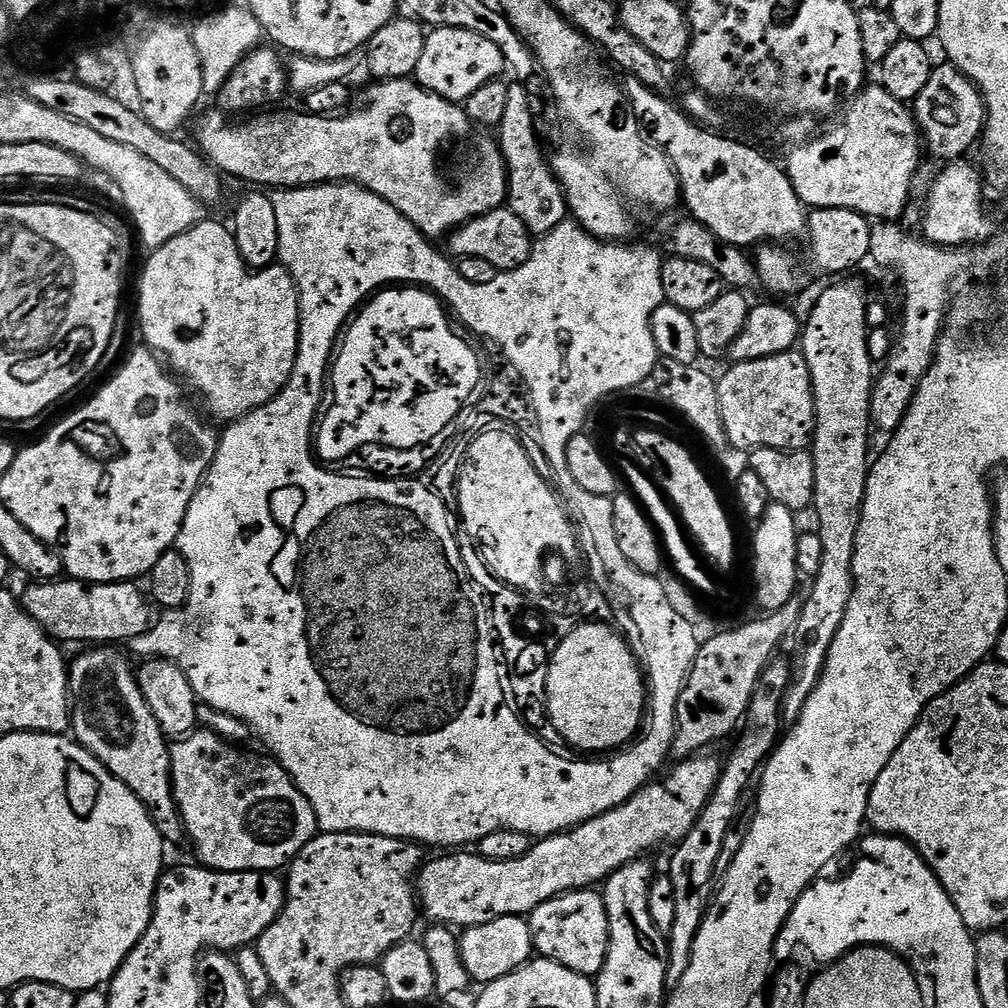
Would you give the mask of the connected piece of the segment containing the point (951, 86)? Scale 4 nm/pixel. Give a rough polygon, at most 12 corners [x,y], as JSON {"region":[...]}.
{"region":[[950,62],[914,101],[923,147],[955,162],[984,128],[980,89]]}

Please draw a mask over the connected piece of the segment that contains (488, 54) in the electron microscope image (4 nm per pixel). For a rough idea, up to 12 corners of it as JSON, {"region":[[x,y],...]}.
{"region":[[433,27],[414,79],[463,105],[506,72],[466,29]]}

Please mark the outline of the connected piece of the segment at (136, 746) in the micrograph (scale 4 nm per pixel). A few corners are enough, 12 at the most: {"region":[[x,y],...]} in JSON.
{"region":[[92,646],[68,670],[76,743],[185,839],[170,744],[134,668]]}

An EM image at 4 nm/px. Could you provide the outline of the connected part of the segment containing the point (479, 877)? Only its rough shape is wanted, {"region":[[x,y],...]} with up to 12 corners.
{"region":[[721,761],[673,763],[522,858],[437,855],[423,919],[463,930],[591,889],[702,814]]}

